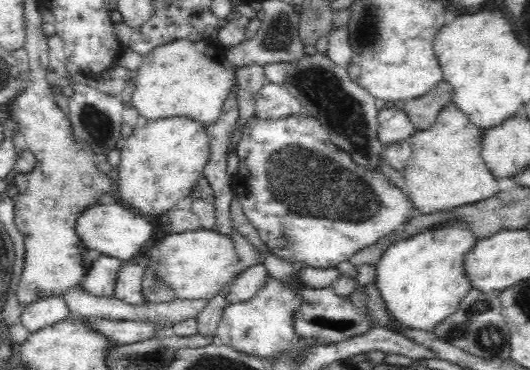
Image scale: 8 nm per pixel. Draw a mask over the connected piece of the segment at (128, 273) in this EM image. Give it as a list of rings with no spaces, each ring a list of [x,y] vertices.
[[[121,261],[115,270],[113,296],[127,302],[140,302],[144,268],[131,261]]]

